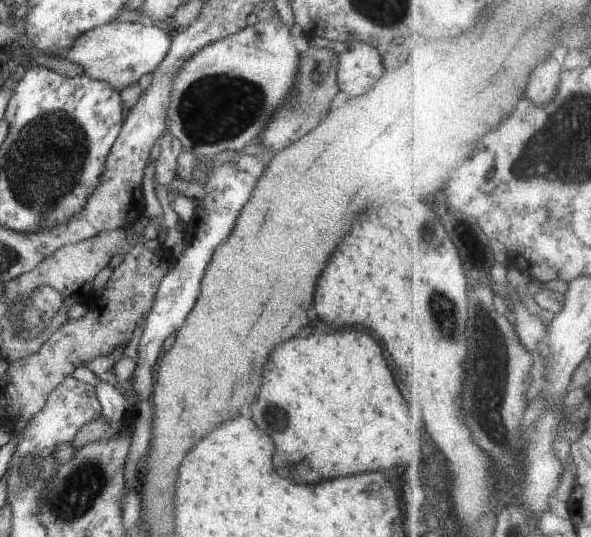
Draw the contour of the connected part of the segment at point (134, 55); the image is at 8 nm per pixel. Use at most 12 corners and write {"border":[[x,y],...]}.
{"border":[[114,20],[57,54],[120,93],[154,72],[175,31]]}

